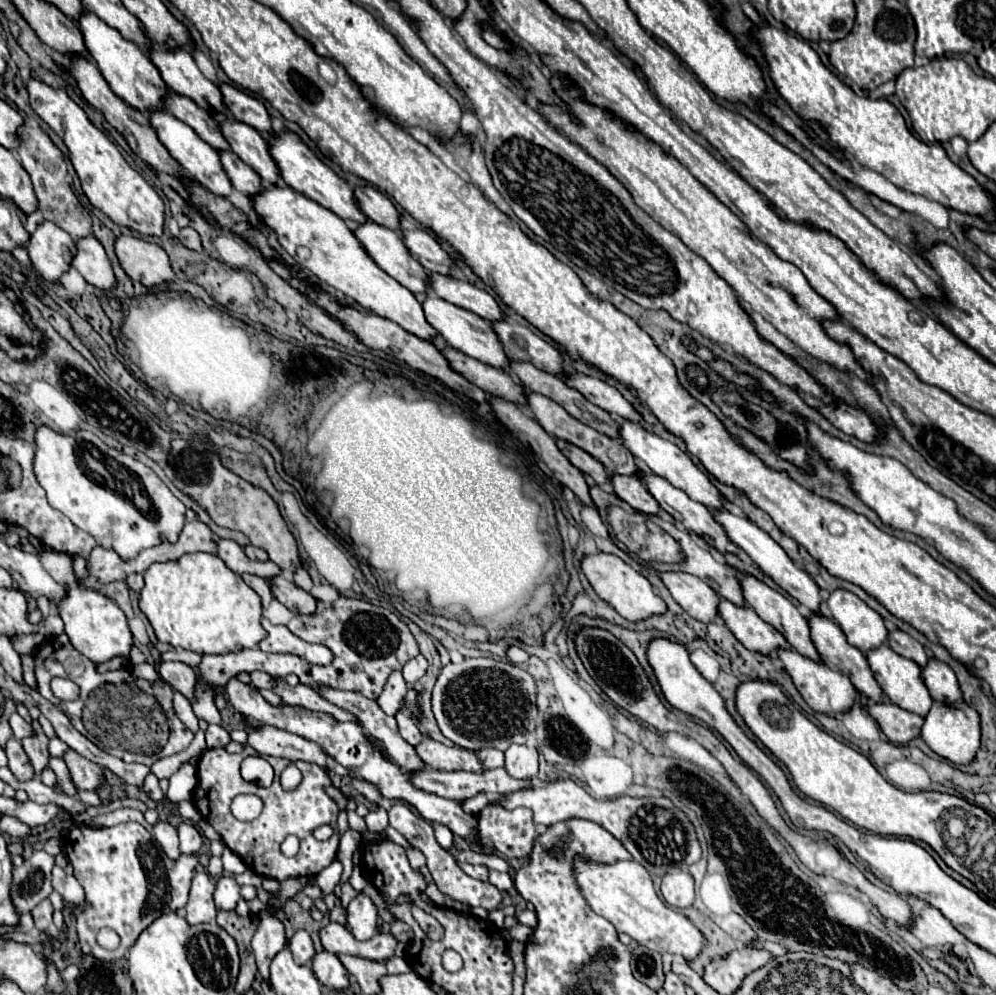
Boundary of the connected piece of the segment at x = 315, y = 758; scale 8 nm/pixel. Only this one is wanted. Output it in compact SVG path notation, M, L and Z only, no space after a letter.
M262 725L262 727L250 727L248 729L248 745L254 747L260 755L274 755L274 757L286 757L290 761L310 761L320 767L326 767L334 771L336 775L346 775L348 769L338 765L332 757L328 757L316 743L306 741L294 733Z

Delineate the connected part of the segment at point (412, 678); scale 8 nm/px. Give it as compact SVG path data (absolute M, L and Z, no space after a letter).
M418 655L418 657L410 659L410 661L404 665L404 669L402 669L406 683L408 683L408 685L416 683L416 681L426 673L426 669L428 669L428 661L426 661L424 655Z

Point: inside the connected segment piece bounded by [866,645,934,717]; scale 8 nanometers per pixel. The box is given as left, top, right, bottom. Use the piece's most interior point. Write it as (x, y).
(900, 679)

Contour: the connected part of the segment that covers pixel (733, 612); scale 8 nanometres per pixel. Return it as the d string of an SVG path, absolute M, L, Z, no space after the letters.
M726 599L718 605L720 617L726 621L728 629L734 633L734 637L750 651L758 651L762 655L776 653L778 647L786 647L786 639L780 631L776 631L772 625L762 621L756 611L750 605L738 607Z

